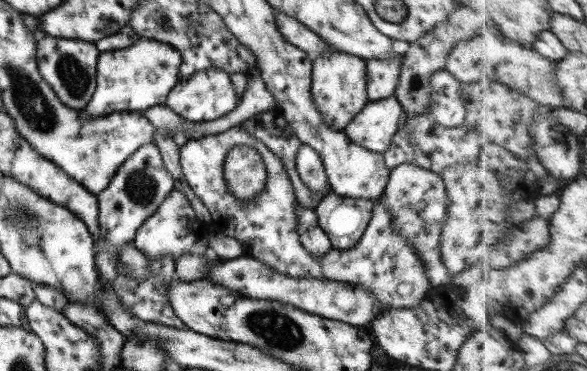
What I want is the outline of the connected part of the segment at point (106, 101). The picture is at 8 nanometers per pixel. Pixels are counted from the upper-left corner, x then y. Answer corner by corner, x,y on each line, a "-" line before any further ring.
147,37
139,38
139,40
137,40
135,44
131,44
129,48
100,52
97,61
95,80
96,90
83,111
85,114
87,114
87,116
89,116
89,118
97,118
97,116
109,116
110,112
143,112
155,105
165,105
165,101
167,101
167,95
171,93
173,86
175,86
175,84
177,84
177,82
180,80
181,63
181,52
179,52
175,46
159,42
155,39
149,39

